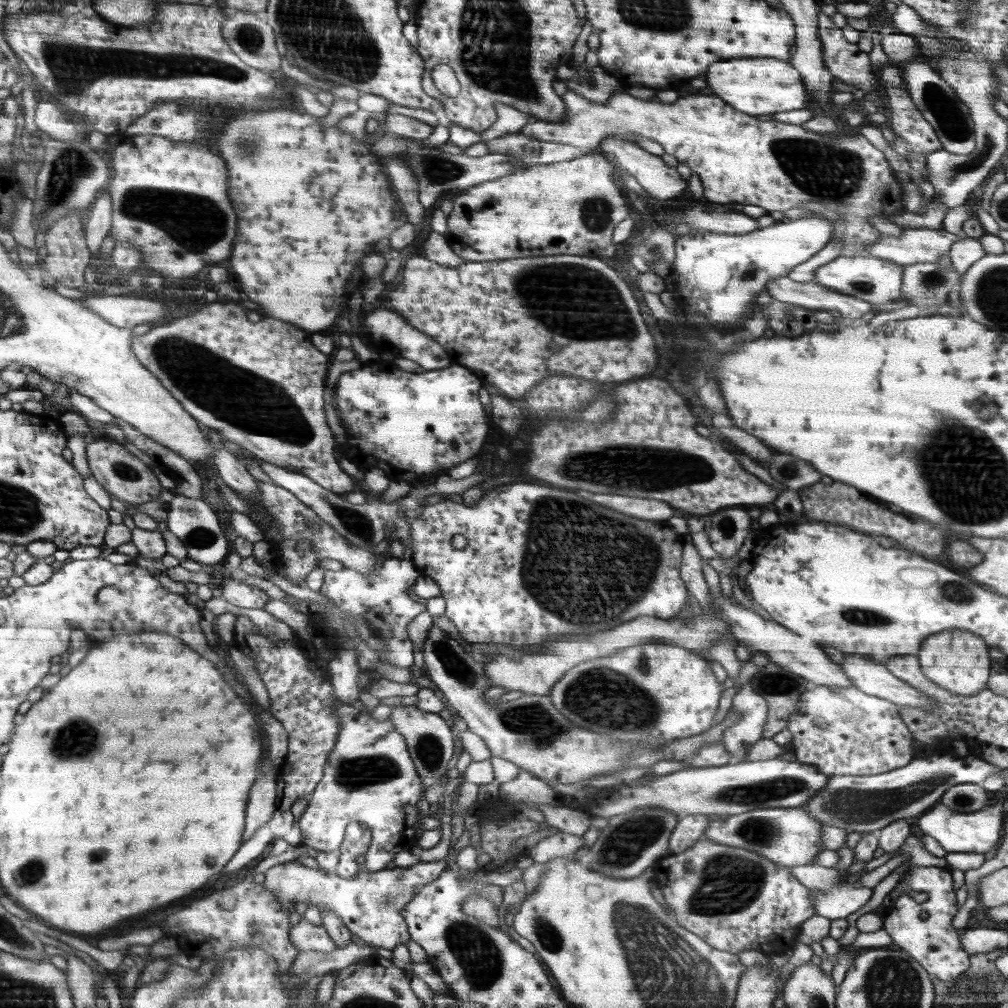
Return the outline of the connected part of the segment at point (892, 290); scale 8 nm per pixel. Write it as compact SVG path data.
M870 254L860 255L840 255L829 264L816 270L814 280L820 285L834 288L838 292L850 294L872 302L872 304L882 304L888 300L898 300L903 297L902 290L903 270L900 264L885 260L885 258L874 257Z

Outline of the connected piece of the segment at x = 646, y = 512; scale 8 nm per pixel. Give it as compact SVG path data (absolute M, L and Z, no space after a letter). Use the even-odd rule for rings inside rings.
M592 494L590 500L646 520L668 520L676 514L676 510L662 500L646 500L646 498L632 498L632 496L618 496L618 494Z

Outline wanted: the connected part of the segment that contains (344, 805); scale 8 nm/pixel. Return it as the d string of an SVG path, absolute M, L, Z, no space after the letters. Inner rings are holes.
M336 698L340 732L334 749L324 764L323 777L312 792L304 813L298 820L302 846L317 851L338 851L351 822L364 822L372 828L372 847L366 852L366 870L386 869L386 864L402 850L411 852L421 832L420 796L424 791L415 761L410 757L403 735L392 720L378 721L369 712L358 711Z

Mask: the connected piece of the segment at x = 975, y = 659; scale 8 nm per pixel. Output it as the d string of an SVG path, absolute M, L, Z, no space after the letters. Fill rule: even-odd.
M952 629L948 630L948 634L936 634L936 638L928 638L928 642L924 642L924 650L919 650L916 655L924 677L948 692L968 697L987 688L992 672L988 648L977 635L967 630Z

